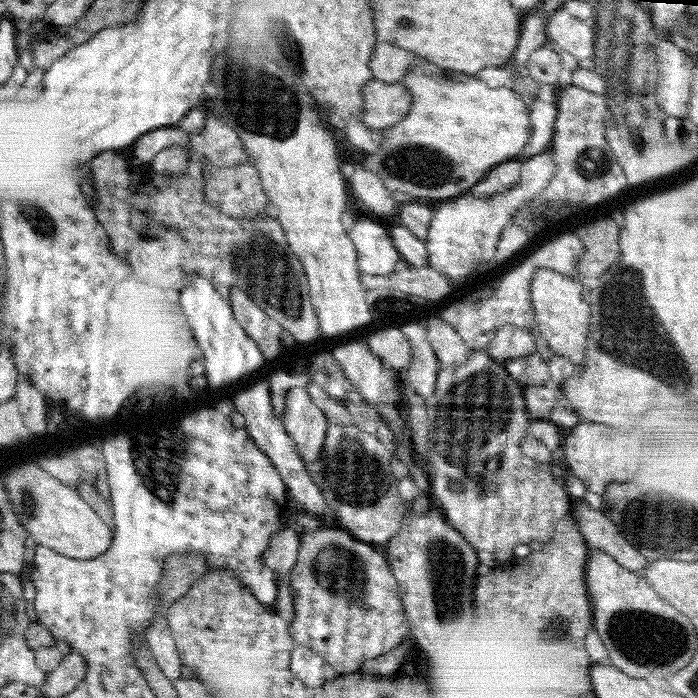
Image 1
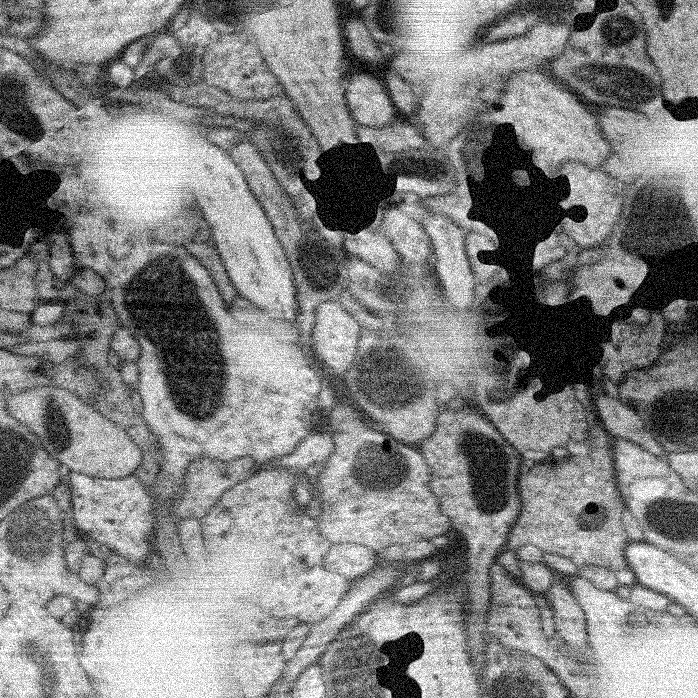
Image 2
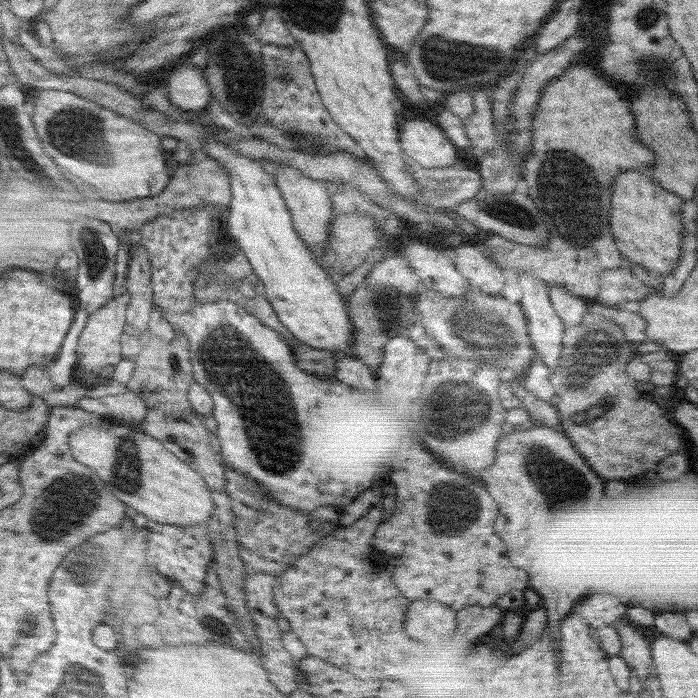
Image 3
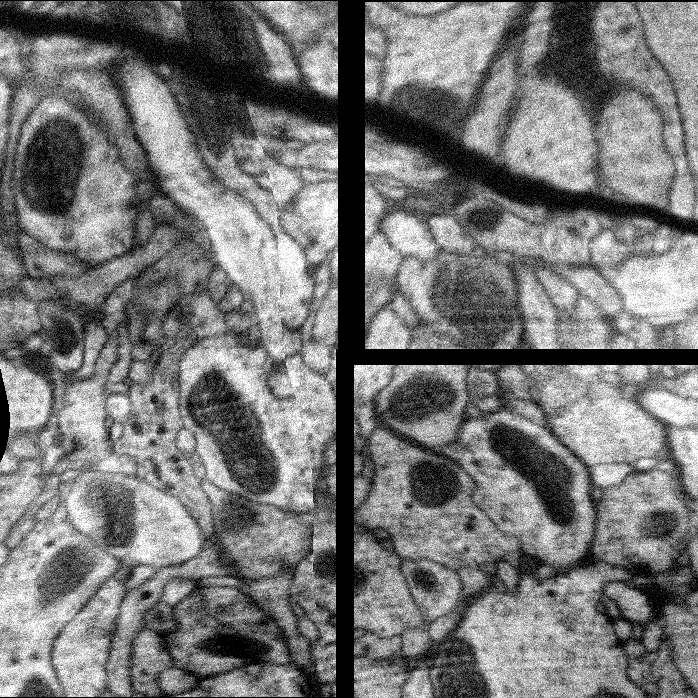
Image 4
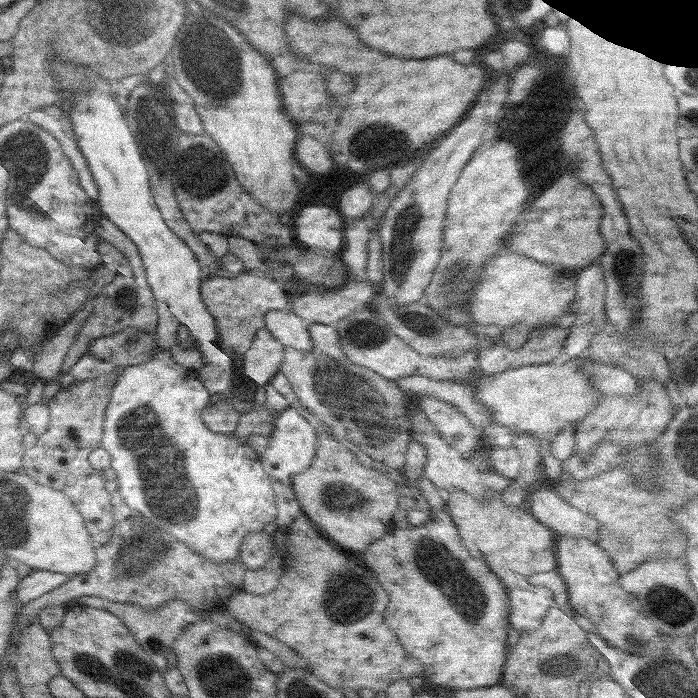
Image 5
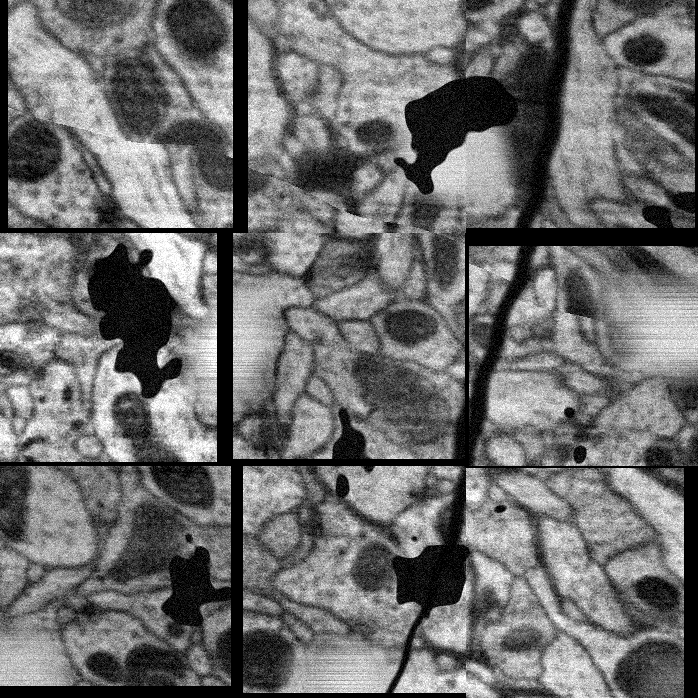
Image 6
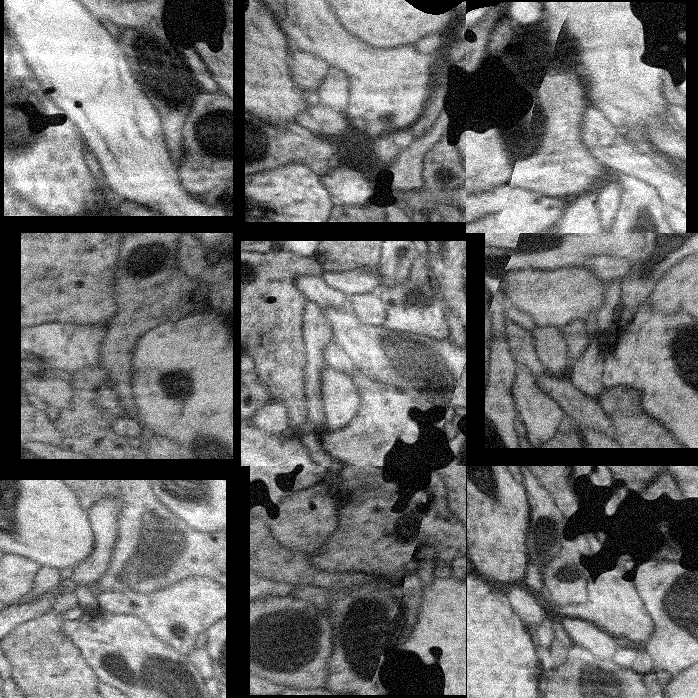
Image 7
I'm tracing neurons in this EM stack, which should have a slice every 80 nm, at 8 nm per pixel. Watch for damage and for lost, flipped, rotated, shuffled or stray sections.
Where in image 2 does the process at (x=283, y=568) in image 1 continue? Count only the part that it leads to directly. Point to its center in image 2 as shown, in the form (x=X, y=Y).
(x=317, y=449)

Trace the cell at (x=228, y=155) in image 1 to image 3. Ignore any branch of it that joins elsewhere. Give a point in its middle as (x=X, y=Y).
(x=271, y=31)

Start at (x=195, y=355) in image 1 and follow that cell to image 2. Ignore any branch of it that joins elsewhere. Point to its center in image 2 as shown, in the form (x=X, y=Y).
(x=181, y=229)

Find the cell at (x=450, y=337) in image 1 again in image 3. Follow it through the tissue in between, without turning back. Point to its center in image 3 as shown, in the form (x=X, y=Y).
(x=572, y=309)

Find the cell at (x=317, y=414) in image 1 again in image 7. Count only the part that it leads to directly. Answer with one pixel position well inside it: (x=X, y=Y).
(x=340, y=395)

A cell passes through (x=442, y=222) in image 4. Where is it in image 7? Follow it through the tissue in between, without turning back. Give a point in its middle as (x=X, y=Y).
(x=370, y=309)

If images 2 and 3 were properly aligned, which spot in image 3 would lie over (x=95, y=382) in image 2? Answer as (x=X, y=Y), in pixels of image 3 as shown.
(x=177, y=434)

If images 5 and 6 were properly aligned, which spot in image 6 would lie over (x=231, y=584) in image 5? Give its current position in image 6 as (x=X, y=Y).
(x=264, y=565)

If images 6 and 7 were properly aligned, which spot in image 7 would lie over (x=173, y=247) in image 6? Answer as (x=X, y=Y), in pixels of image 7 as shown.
(x=199, y=211)

